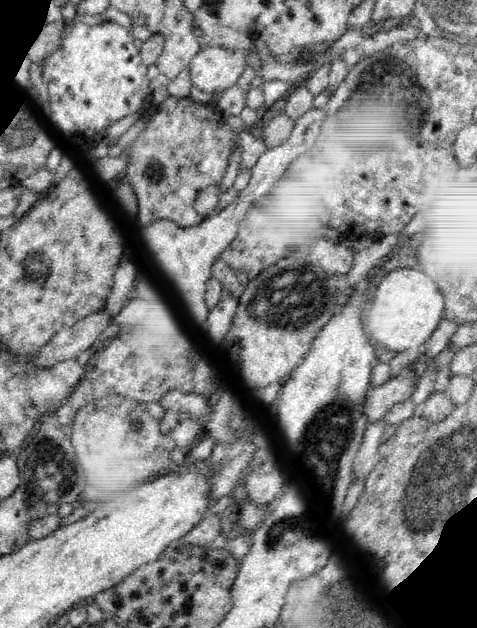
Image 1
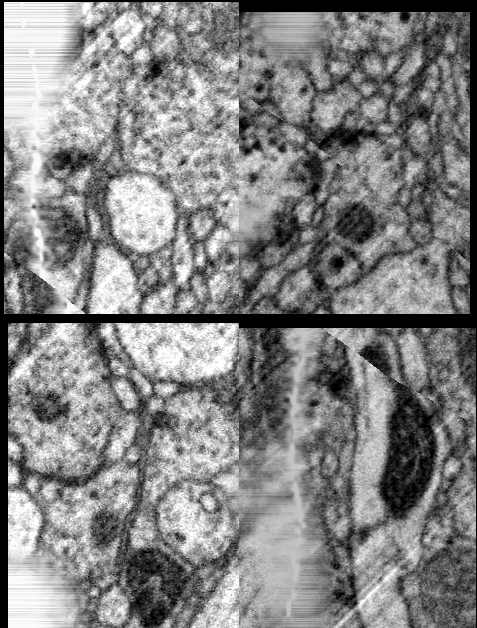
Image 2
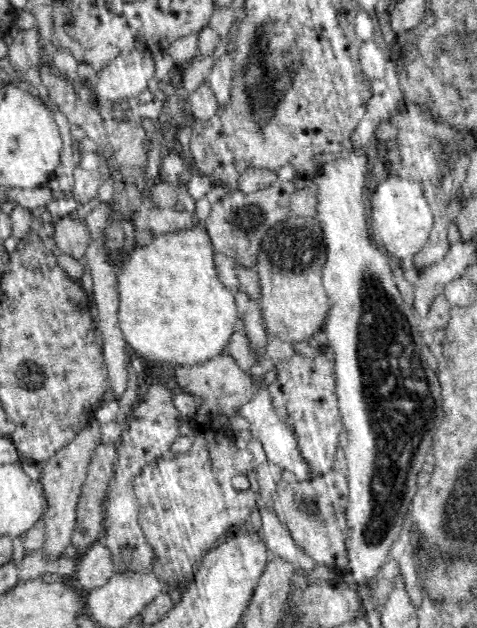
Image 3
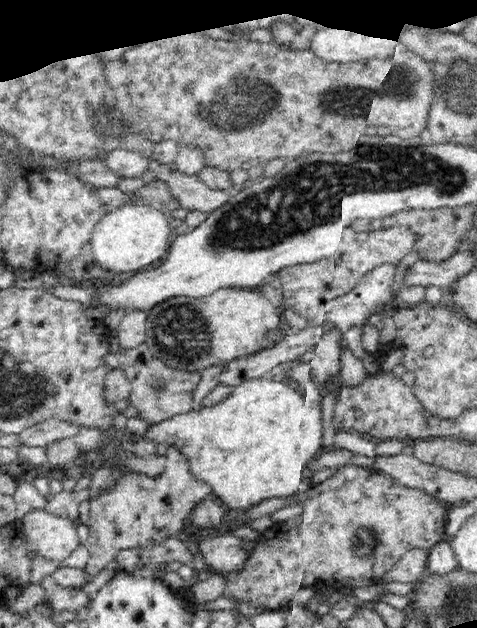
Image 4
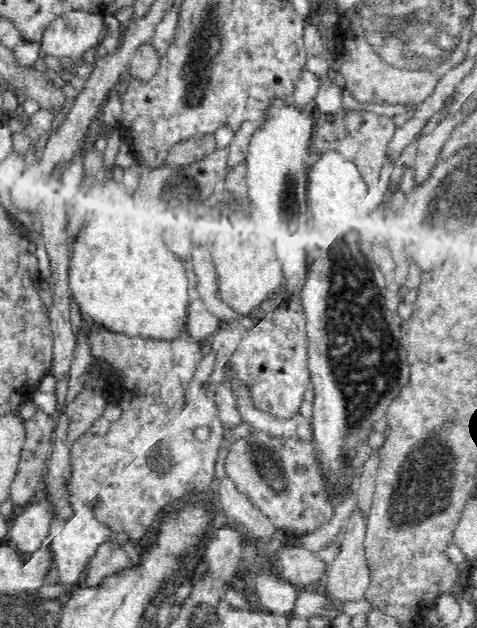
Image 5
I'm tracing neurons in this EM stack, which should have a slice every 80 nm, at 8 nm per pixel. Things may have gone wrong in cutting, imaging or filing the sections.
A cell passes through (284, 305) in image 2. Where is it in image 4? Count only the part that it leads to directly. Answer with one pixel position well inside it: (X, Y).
(223, 552)

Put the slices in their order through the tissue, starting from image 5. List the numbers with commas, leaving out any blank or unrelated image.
5, 3, 4, 1, 2

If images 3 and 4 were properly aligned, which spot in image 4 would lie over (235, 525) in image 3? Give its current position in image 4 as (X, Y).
(466, 310)

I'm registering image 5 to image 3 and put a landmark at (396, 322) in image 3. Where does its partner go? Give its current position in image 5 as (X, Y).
(365, 283)

